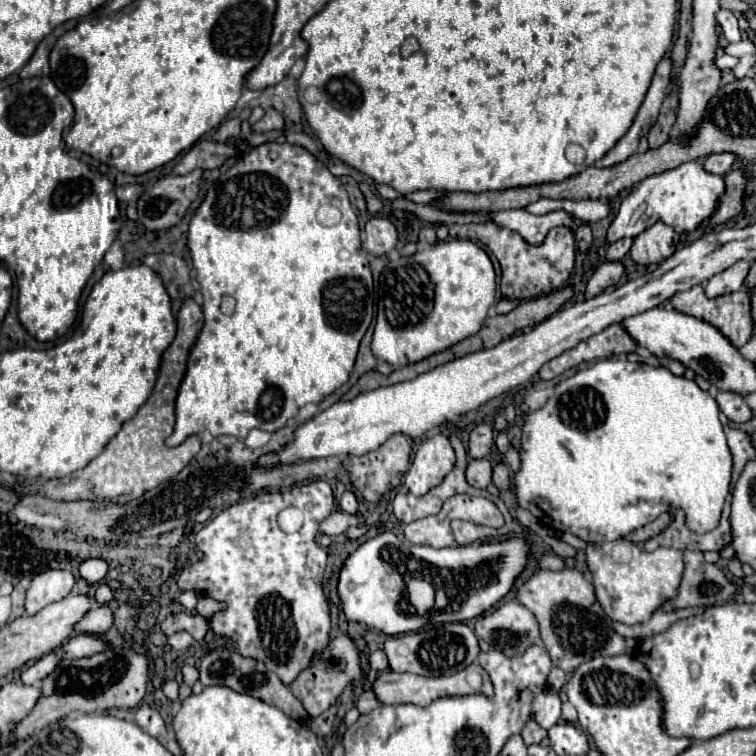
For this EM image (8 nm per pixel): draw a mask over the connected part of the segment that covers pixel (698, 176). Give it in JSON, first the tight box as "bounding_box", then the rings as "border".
{"bounding_box":[606,161,726,243],"border":[[[686,161],[676,169],[646,177],[622,201],[616,219],[608,227],[606,243],[614,243],[622,237],[636,237],[648,227],[652,227],[656,221],[670,225],[676,233],[692,233],[716,213],[724,193],[726,193],[724,177],[708,173],[700,161]]]}

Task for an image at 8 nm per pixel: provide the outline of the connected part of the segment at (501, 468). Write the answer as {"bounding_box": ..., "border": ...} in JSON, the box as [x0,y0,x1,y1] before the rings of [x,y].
{"bounding_box":[494,463,512,491],"border":[[[504,463],[494,465],[494,485],[500,491],[508,491],[512,487],[512,473],[510,473],[510,469]]]}

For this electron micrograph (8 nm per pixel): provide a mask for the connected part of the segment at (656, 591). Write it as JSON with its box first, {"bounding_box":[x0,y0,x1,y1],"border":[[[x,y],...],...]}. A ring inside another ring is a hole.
{"bounding_box":[586,541,684,625],"border":[[[632,541],[612,543],[588,543],[586,547],[588,569],[594,577],[596,597],[604,607],[606,615],[624,625],[646,623],[664,601],[678,595],[678,585],[684,573],[682,551],[678,549],[656,549],[652,553],[640,549]]]}

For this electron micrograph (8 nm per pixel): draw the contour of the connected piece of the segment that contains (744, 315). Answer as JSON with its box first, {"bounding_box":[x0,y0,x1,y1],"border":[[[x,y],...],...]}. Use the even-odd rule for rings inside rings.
{"bounding_box":[670,285,754,349],"border":[[[694,285],[692,289],[688,291],[682,291],[682,293],[676,293],[672,299],[670,299],[672,307],[680,313],[686,313],[686,315],[692,315],[696,319],[702,319],[710,325],[714,325],[716,329],[720,329],[720,333],[724,337],[730,339],[732,345],[736,345],[738,349],[750,339],[752,335],[752,329],[754,329],[754,323],[752,323],[752,317],[750,317],[750,295],[746,291],[738,291],[738,293],[728,293],[728,295],[720,295],[716,299],[710,299],[706,297],[704,293],[704,287],[702,285]]]}

